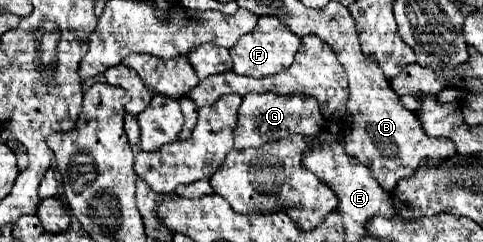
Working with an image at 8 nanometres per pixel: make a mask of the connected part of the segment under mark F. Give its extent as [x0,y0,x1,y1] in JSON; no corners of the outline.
[231,16,301,76]

